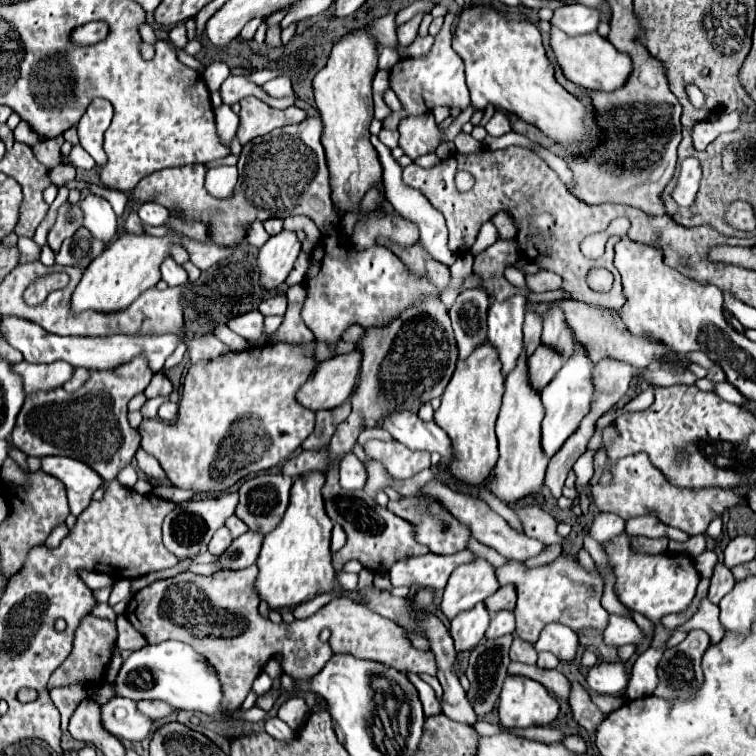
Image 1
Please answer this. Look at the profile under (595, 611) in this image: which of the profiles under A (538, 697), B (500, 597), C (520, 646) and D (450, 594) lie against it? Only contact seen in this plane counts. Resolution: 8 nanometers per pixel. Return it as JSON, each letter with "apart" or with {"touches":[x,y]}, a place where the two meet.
{"A":"apart","B":{"touches":[515,591]},"C":{"touches":[524,639]},"D":{"touches":[496,577]}}

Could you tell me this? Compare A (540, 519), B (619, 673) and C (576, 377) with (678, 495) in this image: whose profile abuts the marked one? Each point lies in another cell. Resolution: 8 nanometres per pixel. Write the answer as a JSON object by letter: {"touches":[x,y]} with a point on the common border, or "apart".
{"A":"apart","B":"apart","C":"apart"}

